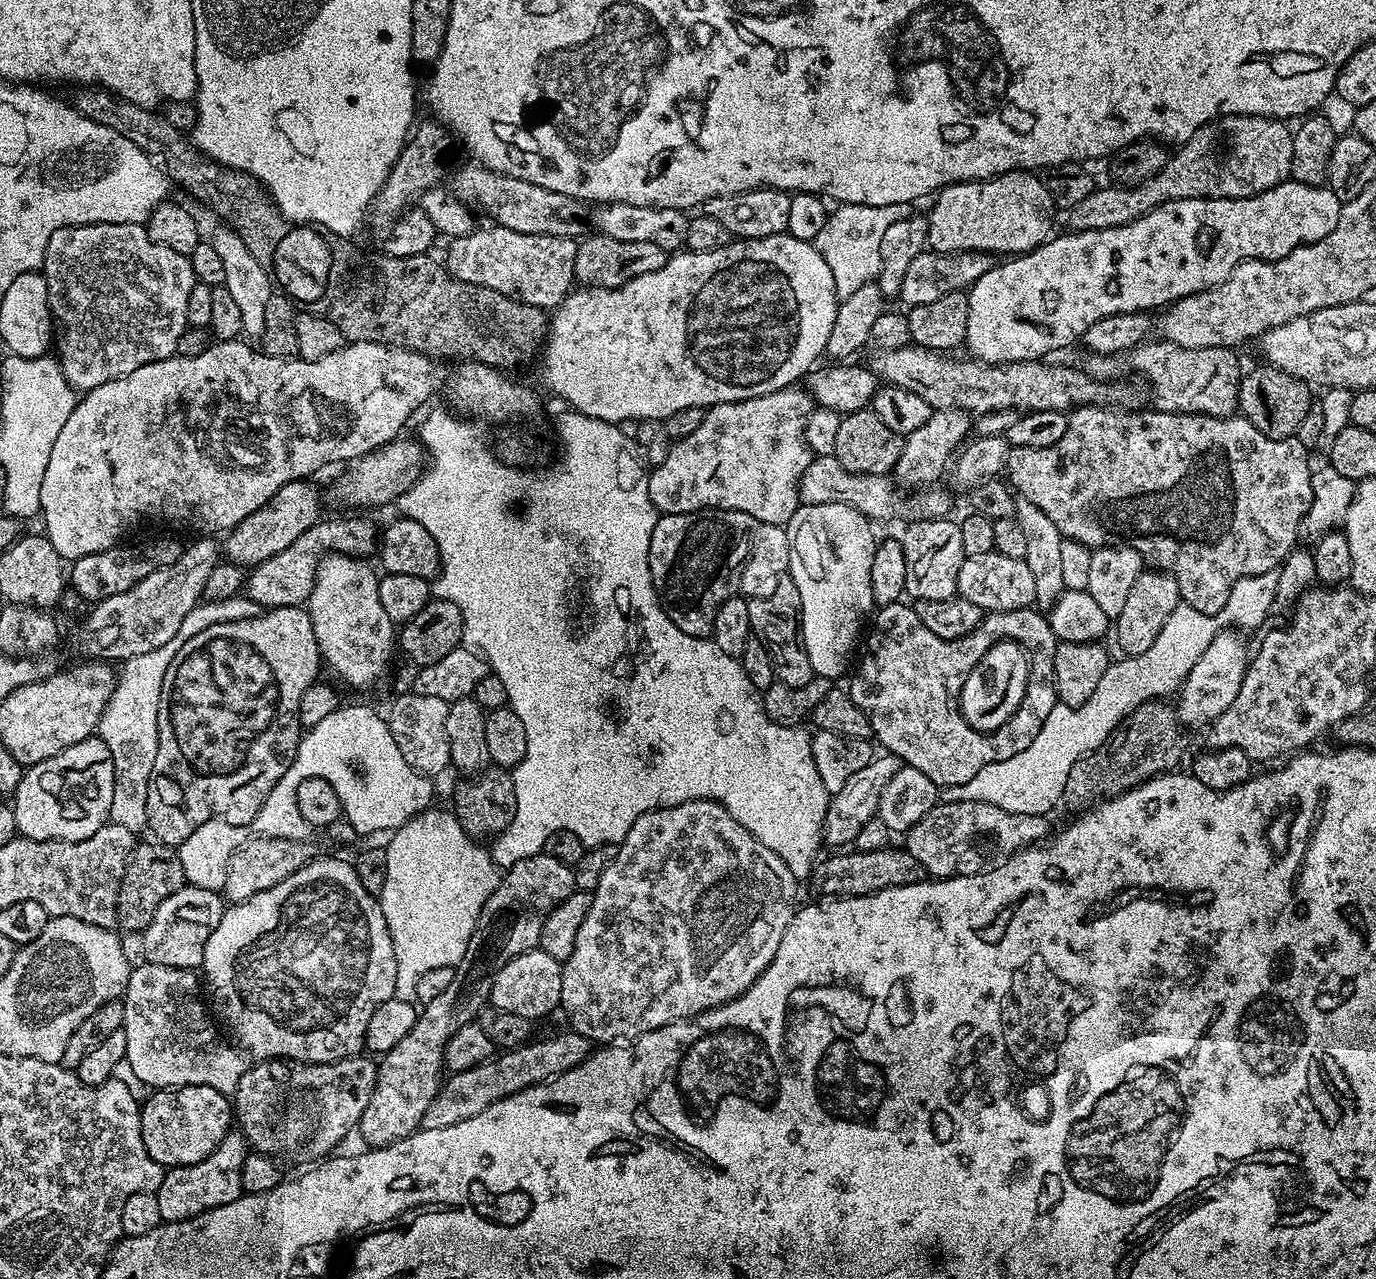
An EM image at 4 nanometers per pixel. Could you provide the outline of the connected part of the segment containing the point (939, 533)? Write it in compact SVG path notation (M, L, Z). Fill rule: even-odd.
M952 518L942 520L913 519L902 535L906 554L905 593L913 601L948 600L957 595L958 570L962 570L965 554L962 550L962 530Z

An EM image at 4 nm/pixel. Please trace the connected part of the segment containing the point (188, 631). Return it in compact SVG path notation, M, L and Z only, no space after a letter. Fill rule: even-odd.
M246 594L231 596L225 600L204 600L196 604L194 610L190 610L190 614L186 614L186 619L182 621L178 634L174 634L174 638L170 638L170 642L166 642L166 646L158 646L158 650L150 650L150 654L138 654L138 658L123 661L121 668L124 669L119 669L116 689L102 714L98 729L100 739L106 742L110 754L114 758L114 774L116 775L114 798L110 802L110 814L108 815L111 823L126 826L126 830L130 830L134 834L140 834L140 831L143 833L147 829L146 802L152 781L154 758L158 754L158 706L162 698L162 678L166 678L166 670L170 666L170 662L174 662L174 654L178 654L178 650L182 650L182 646L186 642L190 642L190 638L194 638L194 634L202 634L202 630L206 630L218 622L242 622L246 618L258 618L261 611L260 604L249 599Z

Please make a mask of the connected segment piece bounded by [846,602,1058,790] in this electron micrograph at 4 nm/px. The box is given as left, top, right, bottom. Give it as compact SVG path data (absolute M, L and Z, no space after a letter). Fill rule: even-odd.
M904 602L883 605L875 616L871 621L872 633L868 636L864 657L861 658L856 673L855 668L851 673L852 681L846 684L846 691L854 706L858 706L866 714L871 735L874 740L876 736L875 743L880 743L885 753L897 756L907 767L922 770L922 774L926 774L926 778L930 778L930 782L941 789L955 790L958 785L970 782L970 778L974 778L974 774L978 774L982 766L990 766L990 762L1006 762L1006 758L1022 754L1022 750L1026 750L1026 746L1030 746L1030 742L1038 738L1038 730L1046 726L1050 710L1054 710L1058 703L1054 682L1054 654L1058 641L1043 611L1031 607L987 613L973 632L957 640L938 638L938 634L933 634L926 626L922 626L922 618L918 618L915 607L908 605L907 608ZM1000 641L1015 641L1023 646L1040 644L1040 652L1031 653L1028 685L1021 704L997 732L985 734L967 724L960 712L960 695L967 676L986 652Z

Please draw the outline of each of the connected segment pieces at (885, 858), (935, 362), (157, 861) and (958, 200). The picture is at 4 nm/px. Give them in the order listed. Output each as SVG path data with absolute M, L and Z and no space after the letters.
M889 846L869 852L840 850L832 854L829 860L823 860L821 859L813 867L810 884L813 884L818 891L824 892L820 894L828 898L869 896L878 890L886 890L894 886L918 884L926 876L924 867L920 865L918 858L914 858L904 846L900 848Z
M909 343L905 348L898 348L890 350L889 352L876 352L873 355L873 360L870 361L870 367L877 377L883 378L888 384L896 384L900 388L910 390L914 394L918 394L918 398L926 398L926 402L934 410L941 408L957 408L969 414L975 414L977 417L986 415L987 412L1011 412L1019 410L1021 413L1037 412L1038 410L1058 410L1059 412L1071 409L1073 406L1080 406L1085 403L1084 384L1086 385L1086 377L1083 371L1072 368L1067 368L1064 364L1048 364L1052 362L1045 362L1043 359L1039 360L1023 360L1022 362L1014 362L1013 364L985 364L975 358L967 358L968 360L955 360L955 355L945 354L943 352L935 352L929 348L917 348L915 344Z
M137 843L136 849L132 851L120 883L116 902L117 925L121 929L124 927L126 931L136 932L136 934L142 934L146 926L150 926L150 921L154 919L158 906L162 906L162 902L170 898L170 894L174 894L186 884L179 851L171 844L151 843Z
M1032 170L1007 172L1001 176L991 176L989 180L963 180L961 184L951 184L950 186L940 189L938 195L931 203L932 202L932 213L927 213L926 219L928 222L927 247L933 252L987 252L989 254L997 254L996 252L1008 252L1004 254L1032 252L1035 248L1040 247L1041 244L1045 244L1053 235L1052 219L1058 215L1056 204L1050 198L1050 190L1046 190L1043 179Z

